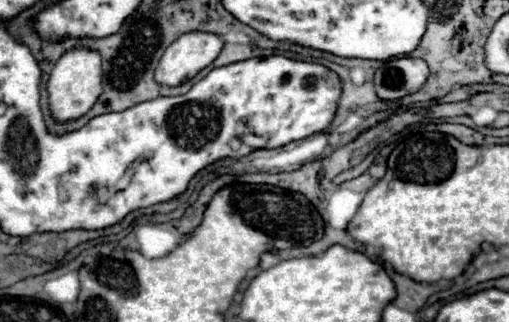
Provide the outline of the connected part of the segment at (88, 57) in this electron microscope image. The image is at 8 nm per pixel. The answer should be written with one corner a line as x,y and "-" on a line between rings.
74,48
70,52
64,52
54,70
50,72
48,80
48,96
50,96
50,110
56,120
66,122
80,118
86,114
94,102
98,100
102,92
102,58
100,52
88,50
88,48

